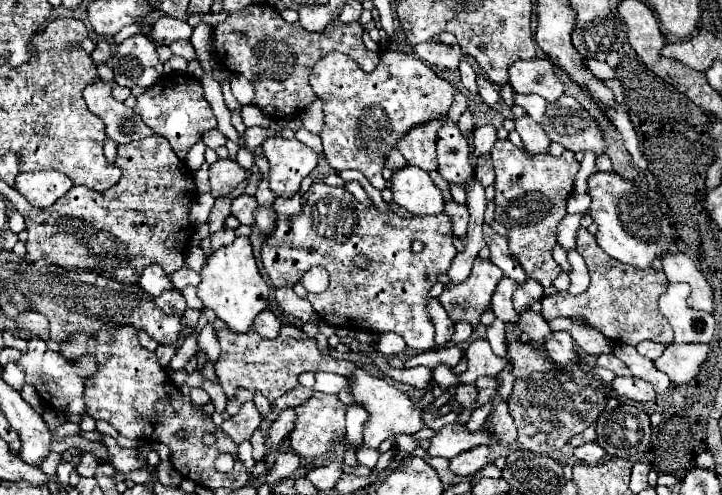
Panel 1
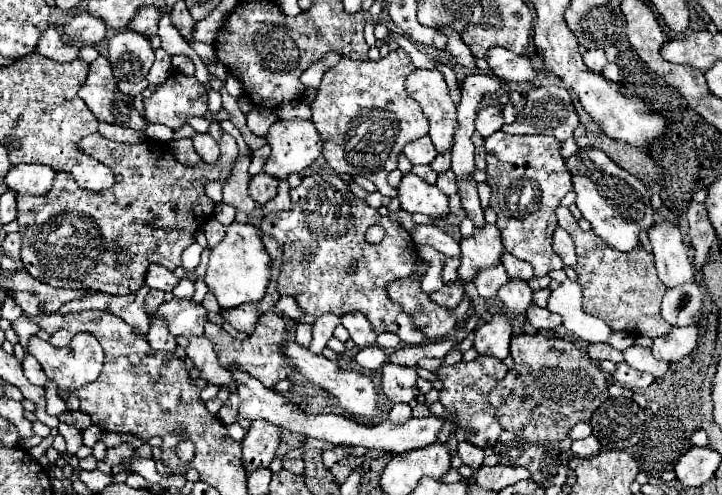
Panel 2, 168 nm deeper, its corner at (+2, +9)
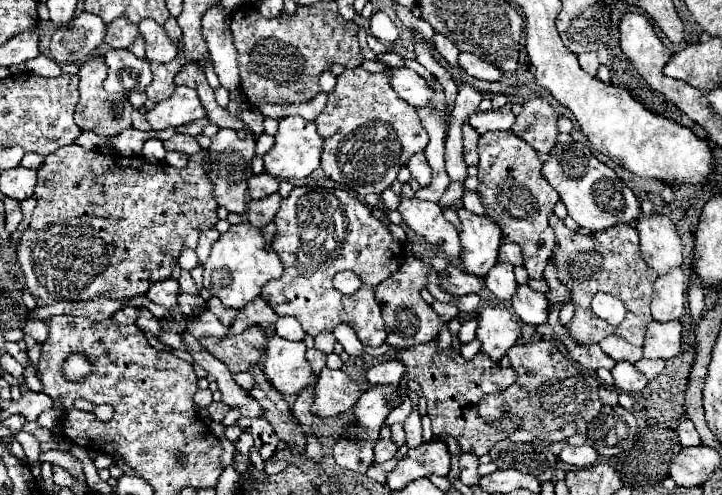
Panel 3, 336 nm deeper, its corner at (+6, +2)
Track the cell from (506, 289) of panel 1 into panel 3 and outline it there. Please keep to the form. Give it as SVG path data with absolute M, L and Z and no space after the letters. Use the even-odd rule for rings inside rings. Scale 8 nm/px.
M449 266L447 268L449 280L443 284L445 290L453 296L465 296L465 294L479 294L485 284L483 278L477 278L473 274L465 274L463 270L459 270L457 266Z

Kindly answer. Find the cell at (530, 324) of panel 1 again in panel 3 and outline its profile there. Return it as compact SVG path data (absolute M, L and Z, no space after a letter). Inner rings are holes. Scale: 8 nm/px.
M495 264L493 270L485 276L485 286L499 298L509 302L517 294L517 282L513 276L513 266L511 264Z

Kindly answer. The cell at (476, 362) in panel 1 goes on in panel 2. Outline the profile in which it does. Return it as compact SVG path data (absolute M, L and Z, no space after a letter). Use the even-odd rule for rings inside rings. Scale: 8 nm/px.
M493 315L491 321L481 323L475 329L475 349L479 355L493 355L497 359L509 357L509 341L513 337L511 321L505 315Z

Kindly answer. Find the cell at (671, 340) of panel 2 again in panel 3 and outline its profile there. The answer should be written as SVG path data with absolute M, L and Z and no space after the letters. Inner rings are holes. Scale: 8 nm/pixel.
M651 322L647 326L647 336L643 344L645 358L661 358L669 360L681 352L681 322Z

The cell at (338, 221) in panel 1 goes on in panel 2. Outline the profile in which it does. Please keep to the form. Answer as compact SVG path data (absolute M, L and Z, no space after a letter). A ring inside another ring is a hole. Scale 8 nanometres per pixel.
M339 175L303 177L301 185L291 189L291 201L293 201L293 207L289 211L265 215L261 223L261 231L267 235L273 235L283 247L283 265L277 279L279 295L295 297L299 309L313 317L321 317L325 313L333 313L341 317L349 311L361 311L369 319L375 333L391 331L399 335L403 343L409 343L409 345L425 343L427 337L421 335L421 331L413 329L413 323L409 321L407 313L397 303L389 301L385 293L387 283L409 277L409 273L413 273L413 265L417 263L417 251L409 233L397 221L391 221L385 215L379 215L377 209L369 207L363 199L355 197L349 185ZM375 223L379 223L385 229L385 237L379 245L371 245L365 241L365 231ZM355 261L357 261L357 271L349 273L349 265Z

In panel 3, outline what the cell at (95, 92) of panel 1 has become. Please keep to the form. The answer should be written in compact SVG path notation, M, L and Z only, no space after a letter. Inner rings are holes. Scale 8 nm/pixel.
M93 58L87 60L81 66L79 72L79 92L81 92L81 100L77 104L75 110L75 122L81 130L91 130L95 134L101 136L117 136L123 130L131 128L131 102L127 100L125 94L109 94L103 90L103 80L107 76L107 64L103 58Z

